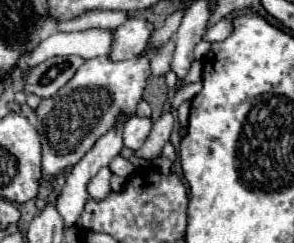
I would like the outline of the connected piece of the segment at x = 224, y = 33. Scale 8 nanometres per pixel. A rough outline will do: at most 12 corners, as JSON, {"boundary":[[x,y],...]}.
{"boundary":[[230,19],[218,21],[204,33],[204,41],[224,41],[232,33]]}

